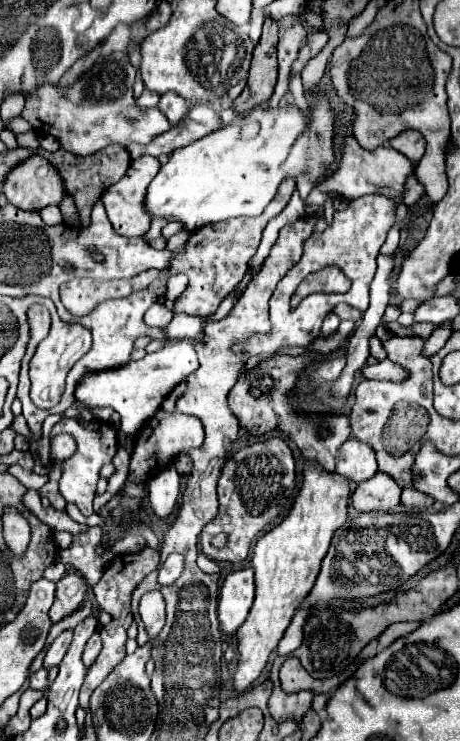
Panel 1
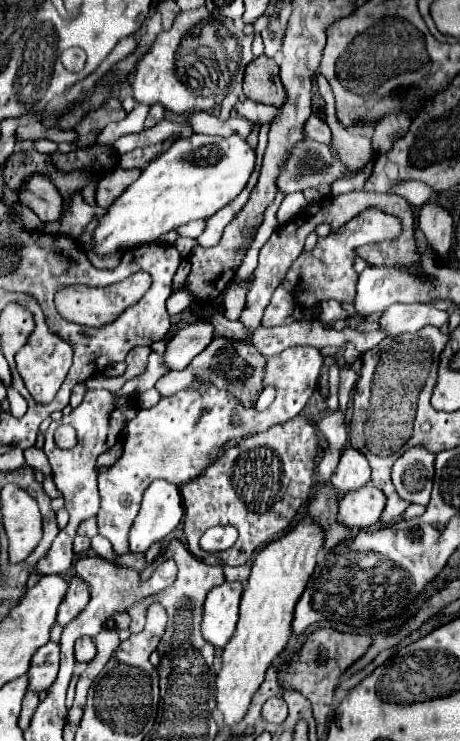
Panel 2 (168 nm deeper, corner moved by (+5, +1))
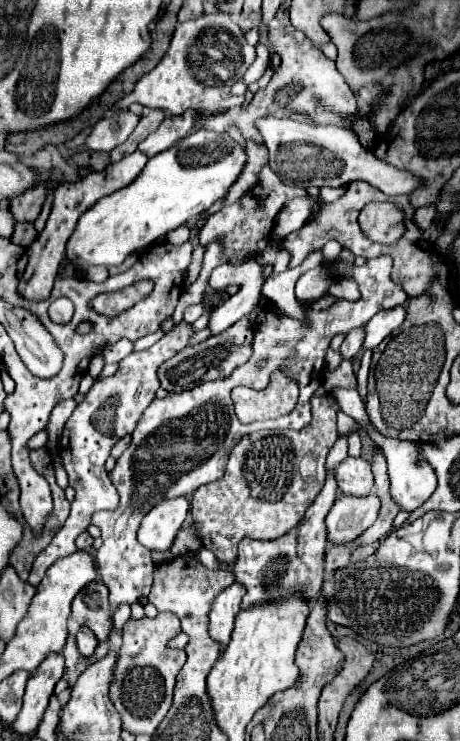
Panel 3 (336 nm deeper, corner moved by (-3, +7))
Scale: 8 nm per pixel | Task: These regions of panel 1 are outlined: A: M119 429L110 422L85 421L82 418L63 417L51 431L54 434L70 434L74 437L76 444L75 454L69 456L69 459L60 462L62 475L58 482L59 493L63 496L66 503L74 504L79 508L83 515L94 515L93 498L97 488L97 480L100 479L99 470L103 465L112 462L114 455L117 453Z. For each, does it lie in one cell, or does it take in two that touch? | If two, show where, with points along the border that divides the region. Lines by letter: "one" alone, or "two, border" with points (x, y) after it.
A: one

